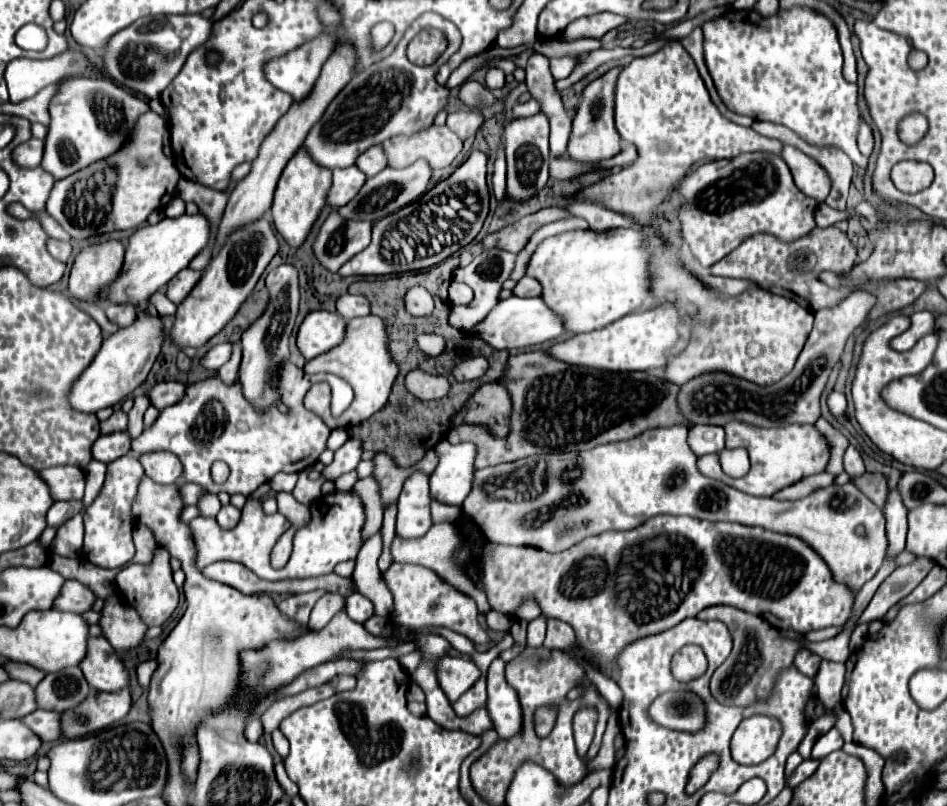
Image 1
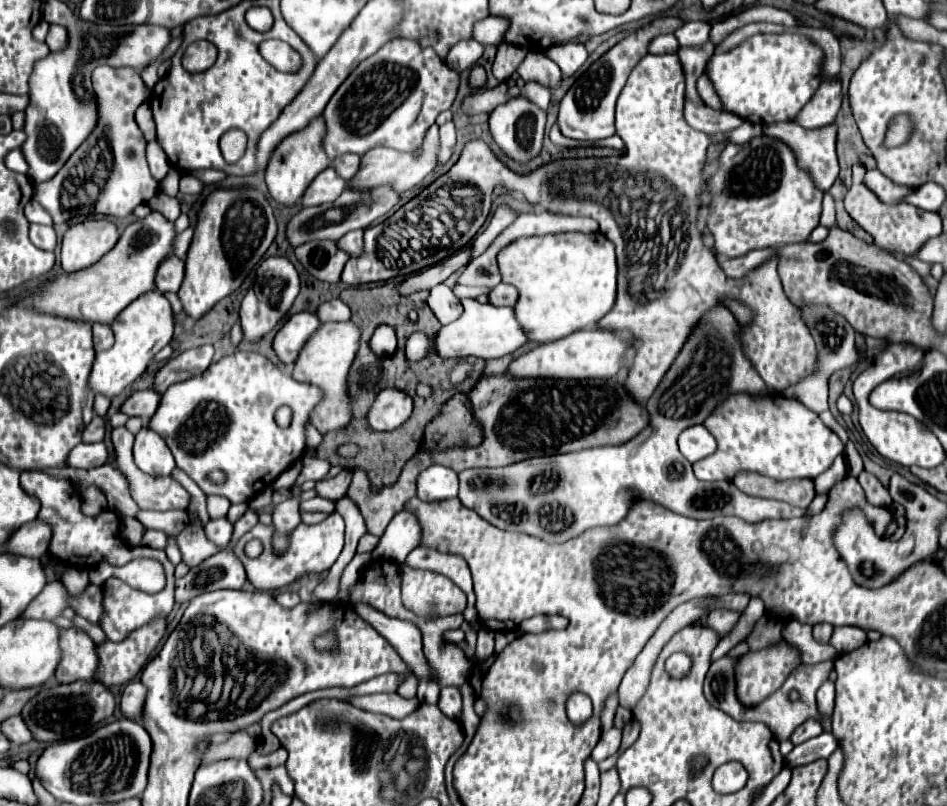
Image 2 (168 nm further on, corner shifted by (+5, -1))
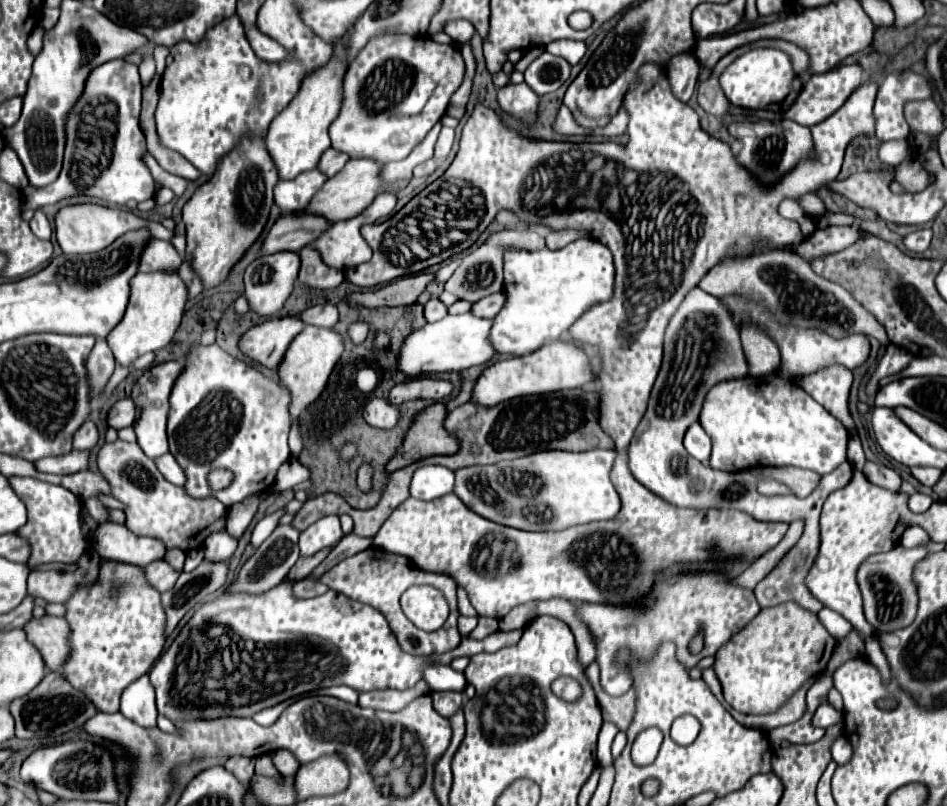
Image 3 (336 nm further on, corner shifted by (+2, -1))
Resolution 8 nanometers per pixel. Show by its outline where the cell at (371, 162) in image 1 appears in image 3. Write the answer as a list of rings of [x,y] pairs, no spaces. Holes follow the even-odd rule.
[[[328,149],[322,159],[320,159],[320,165],[318,169],[322,173],[326,173],[328,177],[334,177],[338,171],[344,169],[344,165],[350,161],[350,157],[346,157],[346,153],[338,153],[336,149]]]

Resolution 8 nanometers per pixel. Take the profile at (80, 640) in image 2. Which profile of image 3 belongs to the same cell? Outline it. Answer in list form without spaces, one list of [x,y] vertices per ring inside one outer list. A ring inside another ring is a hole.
[[[46,615],[42,619],[32,619],[26,627],[28,639],[40,649],[46,667],[50,671],[60,671],[70,657],[70,627],[66,619]]]

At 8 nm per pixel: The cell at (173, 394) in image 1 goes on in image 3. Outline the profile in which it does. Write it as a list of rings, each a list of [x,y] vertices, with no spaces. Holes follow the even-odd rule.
[[[132,397],[120,399],[110,411],[108,411],[108,425],[114,429],[128,427],[136,421],[136,405]]]

